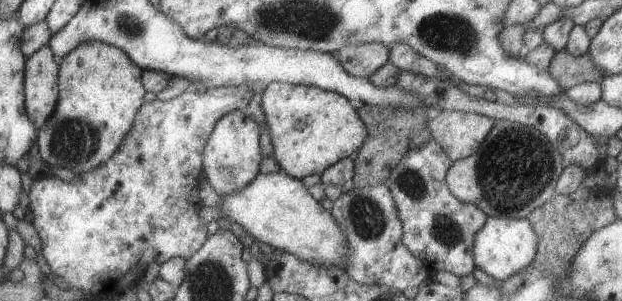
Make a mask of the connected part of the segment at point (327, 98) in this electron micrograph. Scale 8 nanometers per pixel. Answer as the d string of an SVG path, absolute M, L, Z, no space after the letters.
M270 82L264 85L260 93L259 104L265 115L266 125L271 136L273 159L280 169L284 170L290 177L299 180L306 175L320 175L337 161L352 157L364 143L367 134L364 122L357 114L355 104L339 93L329 92L316 86Z

